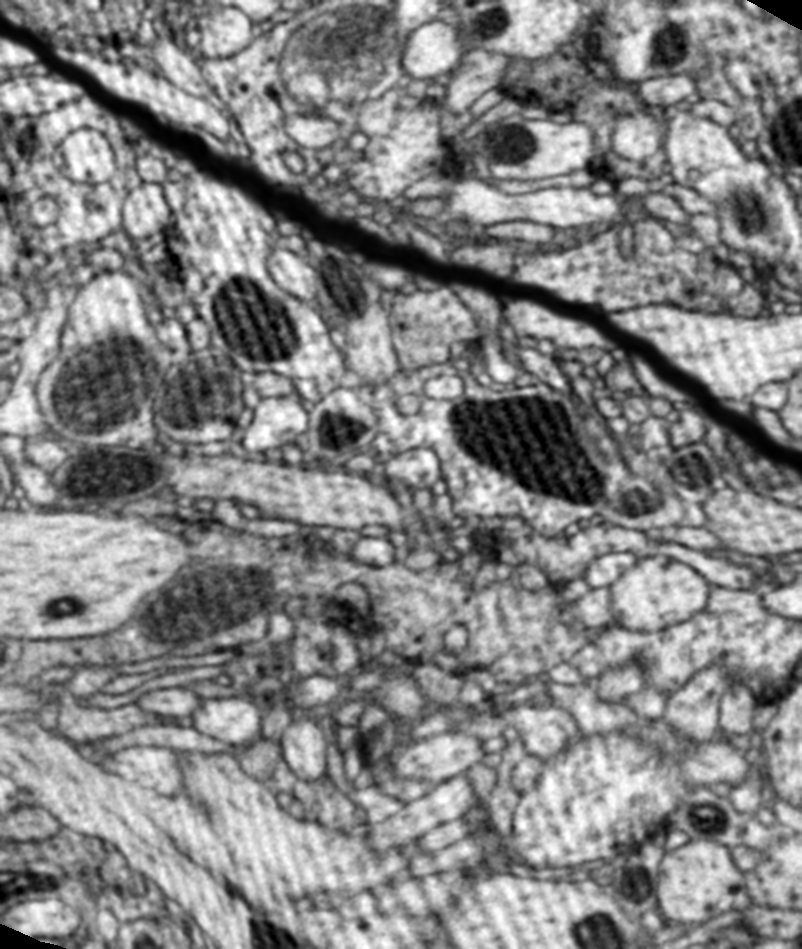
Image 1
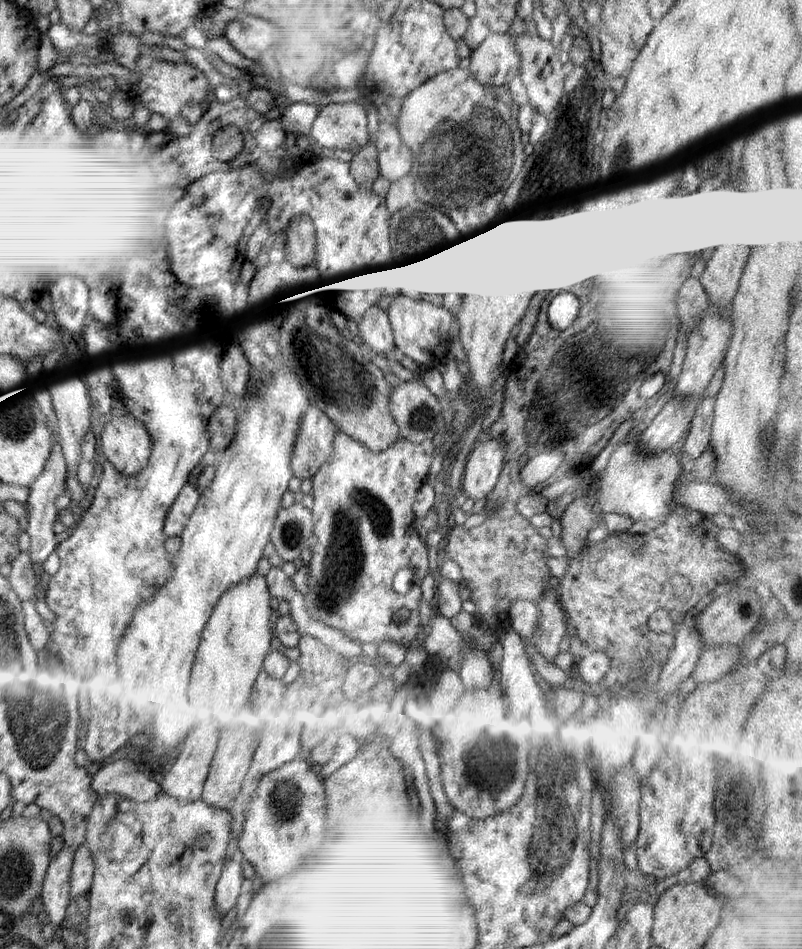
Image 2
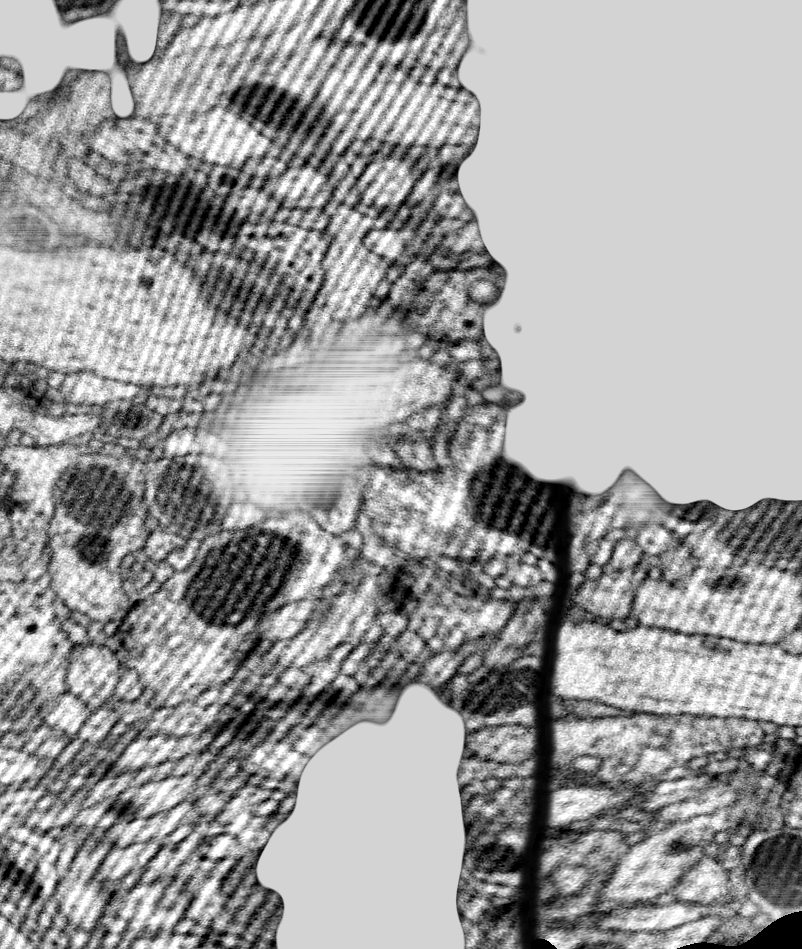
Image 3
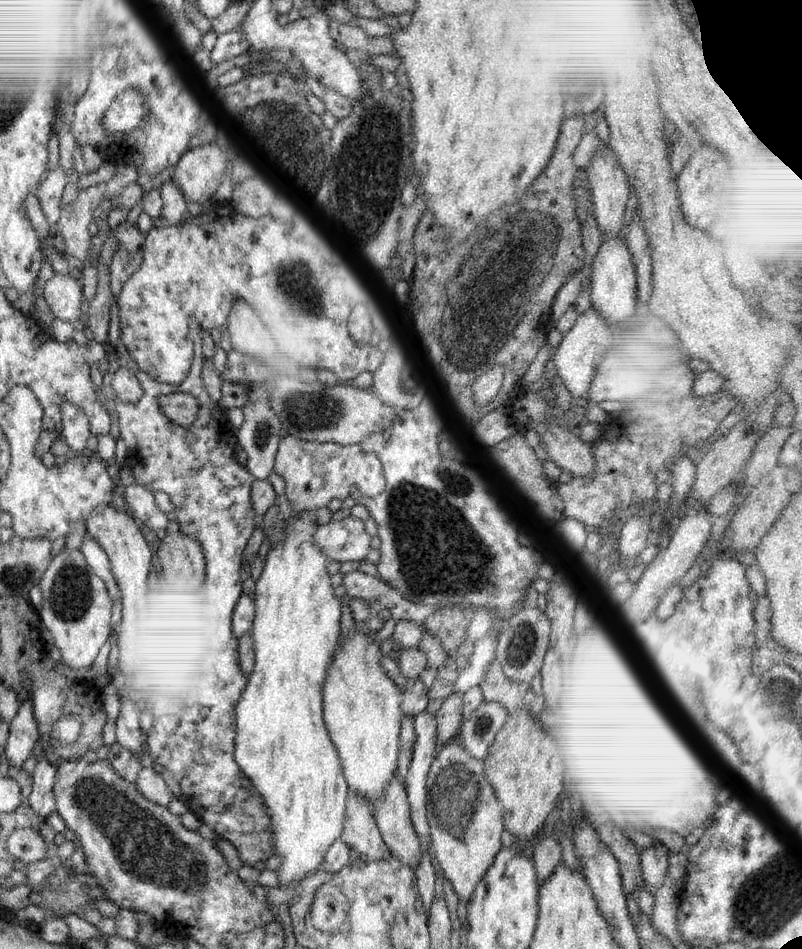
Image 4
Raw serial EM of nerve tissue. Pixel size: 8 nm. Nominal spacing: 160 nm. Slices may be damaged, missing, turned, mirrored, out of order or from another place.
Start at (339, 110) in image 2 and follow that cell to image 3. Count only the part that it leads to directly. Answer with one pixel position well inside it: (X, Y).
(92, 672)

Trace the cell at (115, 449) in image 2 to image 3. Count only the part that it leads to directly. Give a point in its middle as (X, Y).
(510, 743)

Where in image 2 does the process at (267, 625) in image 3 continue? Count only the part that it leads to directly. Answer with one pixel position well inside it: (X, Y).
(301, 237)

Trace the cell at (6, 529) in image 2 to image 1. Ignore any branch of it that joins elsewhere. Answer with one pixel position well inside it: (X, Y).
(560, 83)

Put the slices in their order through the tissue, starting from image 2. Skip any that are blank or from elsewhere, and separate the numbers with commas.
2, 4, 1, 3

